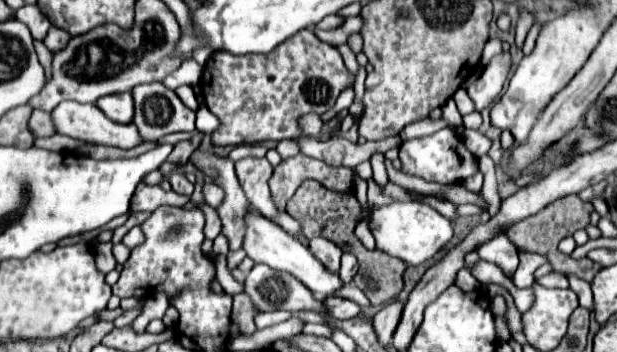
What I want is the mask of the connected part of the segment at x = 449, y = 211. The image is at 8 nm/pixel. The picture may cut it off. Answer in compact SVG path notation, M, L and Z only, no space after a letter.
M408 190L408 194L410 196L414 196L414 200L416 202L426 202L428 206L432 206L434 210L438 210L442 216L446 216L448 220L456 220L456 218L460 218L460 214L458 214L458 204L454 204L454 202L450 202L448 198L436 198L436 196L424 196L424 194L418 194L418 192L414 192L414 190Z

